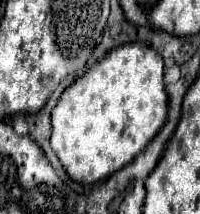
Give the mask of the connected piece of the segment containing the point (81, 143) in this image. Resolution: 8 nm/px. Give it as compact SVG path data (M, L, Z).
M127 43L109 51L101 61L85 71L81 79L69 85L51 113L51 145L61 159L67 175L83 185L97 183L117 169L125 167L145 145L157 135L167 119L167 91L163 83L163 61L161 55L149 49L147 43Z

